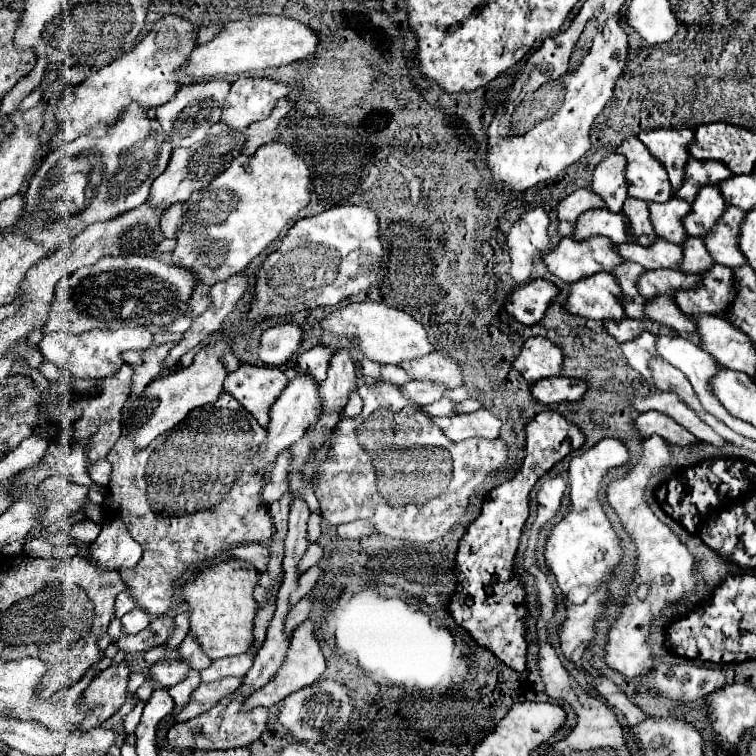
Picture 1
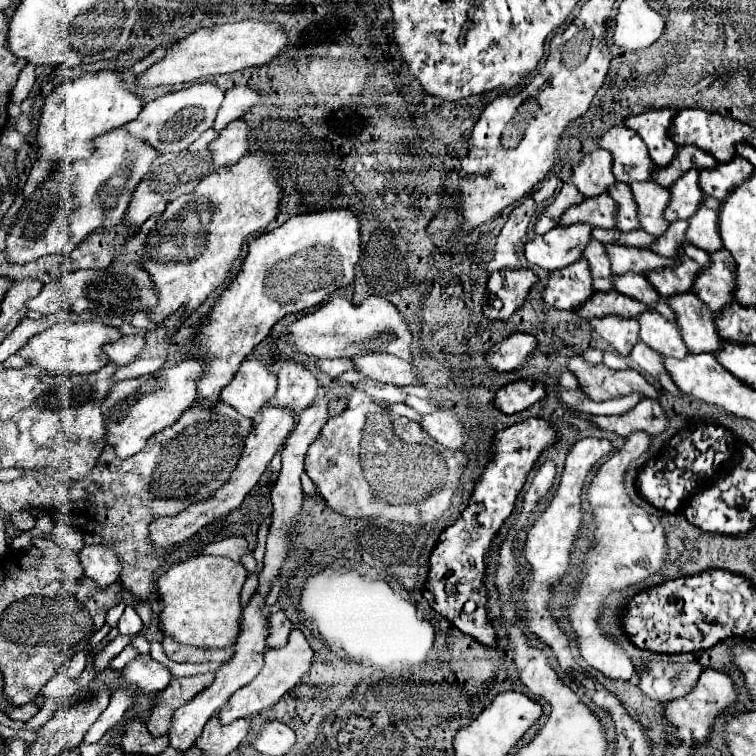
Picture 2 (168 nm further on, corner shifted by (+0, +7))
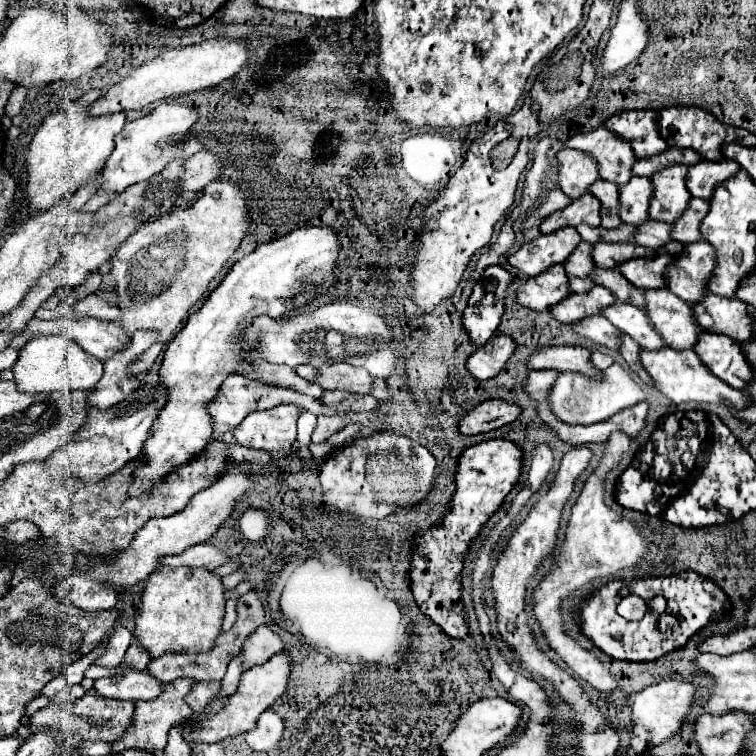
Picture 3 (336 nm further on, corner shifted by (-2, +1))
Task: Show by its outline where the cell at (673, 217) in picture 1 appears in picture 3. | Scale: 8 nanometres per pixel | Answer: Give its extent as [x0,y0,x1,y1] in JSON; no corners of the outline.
[619,176,653,226]

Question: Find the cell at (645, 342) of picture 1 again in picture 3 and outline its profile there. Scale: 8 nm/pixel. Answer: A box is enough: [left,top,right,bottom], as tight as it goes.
[571,314,621,350]

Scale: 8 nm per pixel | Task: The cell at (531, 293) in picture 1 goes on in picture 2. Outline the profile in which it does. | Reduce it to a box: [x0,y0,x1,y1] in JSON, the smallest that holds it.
[483,268,537,320]

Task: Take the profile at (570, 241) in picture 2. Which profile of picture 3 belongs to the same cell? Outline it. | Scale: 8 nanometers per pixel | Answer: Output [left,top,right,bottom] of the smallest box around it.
[507,226,581,276]

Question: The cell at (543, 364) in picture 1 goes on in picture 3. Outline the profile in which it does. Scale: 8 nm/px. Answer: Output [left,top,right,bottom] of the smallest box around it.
[467,336,517,380]

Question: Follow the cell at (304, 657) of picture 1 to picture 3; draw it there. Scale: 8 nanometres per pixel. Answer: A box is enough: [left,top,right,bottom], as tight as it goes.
[185,652,293,742]

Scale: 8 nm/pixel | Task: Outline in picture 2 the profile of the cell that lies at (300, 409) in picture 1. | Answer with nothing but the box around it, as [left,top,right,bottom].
[149,406,295,550]

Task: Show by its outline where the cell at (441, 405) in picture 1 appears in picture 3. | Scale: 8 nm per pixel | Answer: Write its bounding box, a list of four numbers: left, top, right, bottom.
[209,374,352,430]

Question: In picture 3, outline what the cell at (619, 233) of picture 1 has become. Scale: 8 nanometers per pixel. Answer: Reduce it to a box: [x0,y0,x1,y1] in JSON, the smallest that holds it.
[541,196,601,234]

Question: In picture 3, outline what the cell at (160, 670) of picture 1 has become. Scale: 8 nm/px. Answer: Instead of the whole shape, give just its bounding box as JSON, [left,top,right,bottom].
[93,668,163,702]

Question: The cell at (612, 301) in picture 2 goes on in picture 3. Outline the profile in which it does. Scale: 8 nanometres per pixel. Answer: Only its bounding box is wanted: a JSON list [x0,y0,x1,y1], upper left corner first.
[551,286,615,324]

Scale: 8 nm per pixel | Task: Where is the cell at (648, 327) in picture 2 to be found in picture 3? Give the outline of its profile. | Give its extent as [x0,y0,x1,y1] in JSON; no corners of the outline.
[601,302,667,348]

